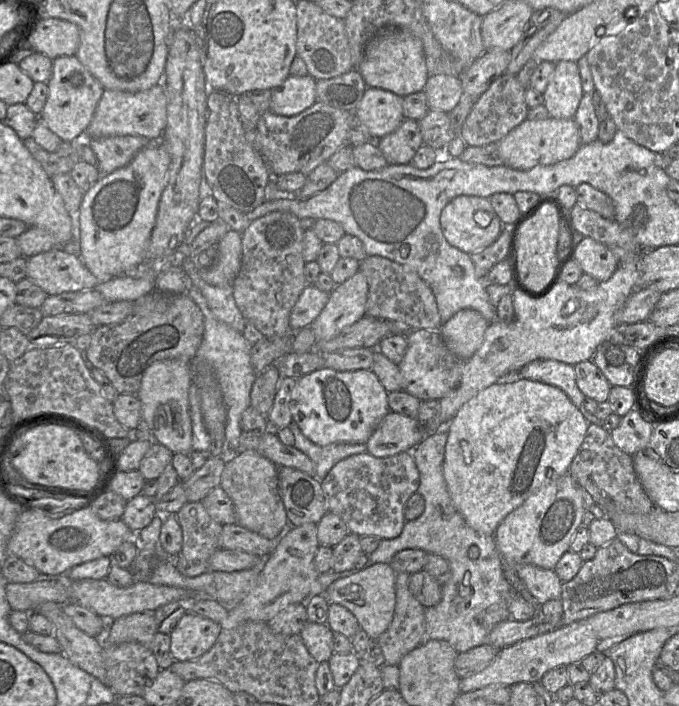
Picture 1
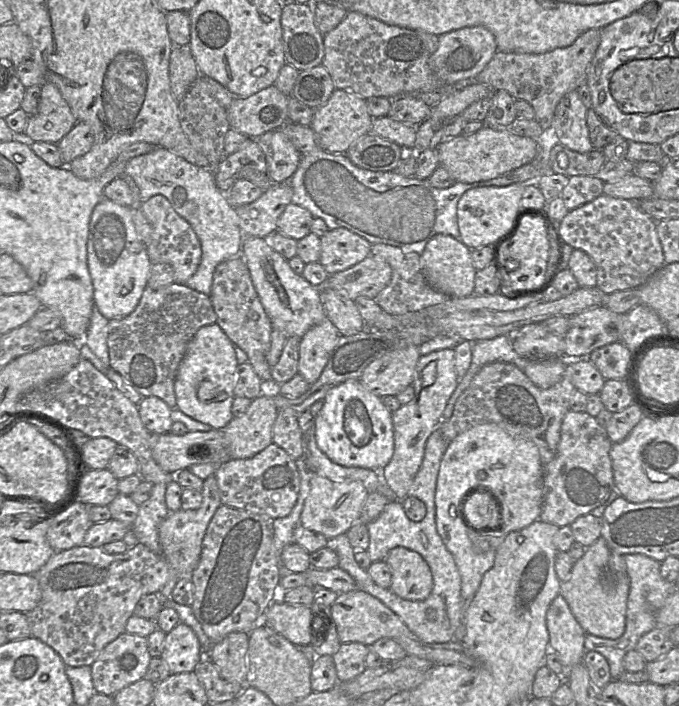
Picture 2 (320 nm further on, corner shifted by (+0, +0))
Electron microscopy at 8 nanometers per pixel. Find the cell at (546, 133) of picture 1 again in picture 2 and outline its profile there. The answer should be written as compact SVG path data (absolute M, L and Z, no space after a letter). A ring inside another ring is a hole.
M484 126L472 135L444 139L436 148L439 166L444 167L455 182L473 183L494 179L530 163L540 153L540 141L515 135L508 129Z

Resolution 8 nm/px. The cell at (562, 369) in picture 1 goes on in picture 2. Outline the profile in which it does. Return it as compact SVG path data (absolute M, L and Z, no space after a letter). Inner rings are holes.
M499 335L492 339L477 340L472 343L472 361L467 373L460 378L442 414L442 421L448 420L453 413L455 403L463 391L469 386L473 377L486 364L506 362L524 371L529 359L519 356L512 346L508 335Z

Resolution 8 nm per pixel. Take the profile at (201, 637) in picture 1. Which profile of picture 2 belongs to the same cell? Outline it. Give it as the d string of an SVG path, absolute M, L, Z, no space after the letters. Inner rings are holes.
M179 623L166 633L160 658L167 664L171 674L190 673L204 659L204 652L194 631L189 626Z

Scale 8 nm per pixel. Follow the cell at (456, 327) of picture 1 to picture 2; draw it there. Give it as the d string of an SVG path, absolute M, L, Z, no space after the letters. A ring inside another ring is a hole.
M453 348L420 356L412 382L414 397L392 413L394 452L391 460L380 473L384 483L392 491L394 499L402 500L407 497L408 490L421 466L426 442L441 424L443 411L459 383L454 359Z

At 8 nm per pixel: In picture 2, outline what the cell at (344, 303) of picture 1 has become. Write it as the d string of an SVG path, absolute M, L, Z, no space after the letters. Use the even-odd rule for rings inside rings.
M326 317L300 339L298 374L313 385L321 376L340 337L338 329Z

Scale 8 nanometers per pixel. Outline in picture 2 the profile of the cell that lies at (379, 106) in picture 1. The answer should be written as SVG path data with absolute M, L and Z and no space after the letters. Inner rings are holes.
M335 89L323 106L315 108L309 127L316 135L319 149L329 153L346 153L356 141L371 133L372 123L366 99L348 90Z

